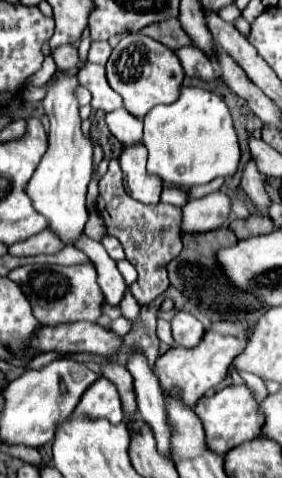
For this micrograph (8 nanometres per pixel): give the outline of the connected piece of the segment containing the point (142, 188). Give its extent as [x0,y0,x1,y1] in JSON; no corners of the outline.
[118,142,162,204]

